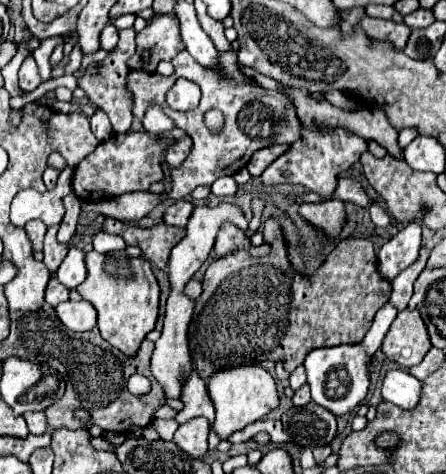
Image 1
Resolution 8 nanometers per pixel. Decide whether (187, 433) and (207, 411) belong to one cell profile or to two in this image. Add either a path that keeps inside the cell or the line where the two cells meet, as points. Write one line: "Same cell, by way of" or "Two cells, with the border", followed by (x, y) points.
Two cells, with the border (179, 425), (185, 424), (186, 422), (189, 422), (192, 418), (197, 417), (204, 417), (206, 420), (208, 420), (210, 450)

